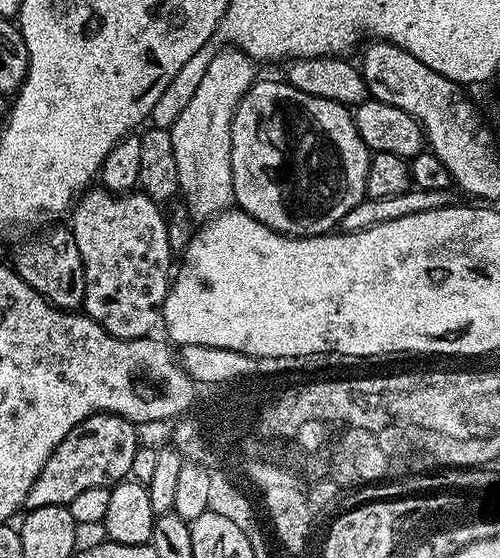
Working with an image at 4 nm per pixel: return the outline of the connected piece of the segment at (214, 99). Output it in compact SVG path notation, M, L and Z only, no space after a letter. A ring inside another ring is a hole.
M230 45L215 51L201 77L201 85L193 89L189 105L181 109L177 121L169 129L173 141L173 157L177 157L177 173L181 199L199 218L206 221L235 203L233 165L231 164L231 126L241 97L257 81L256 60Z

